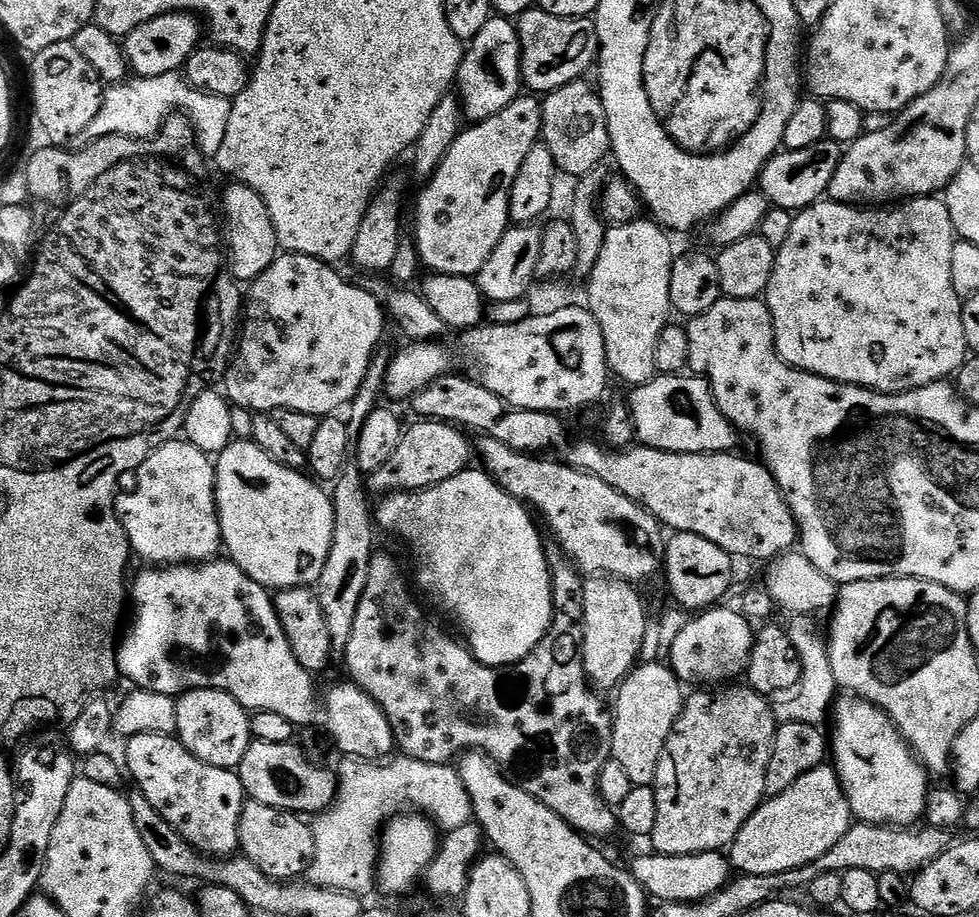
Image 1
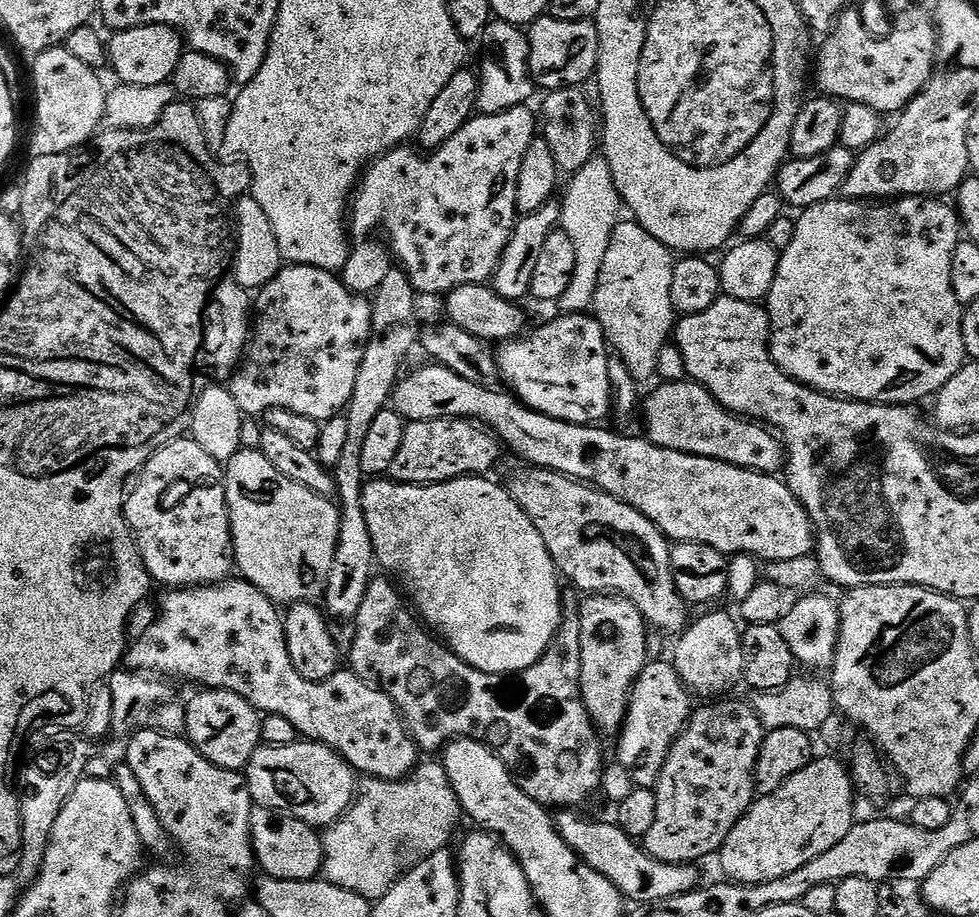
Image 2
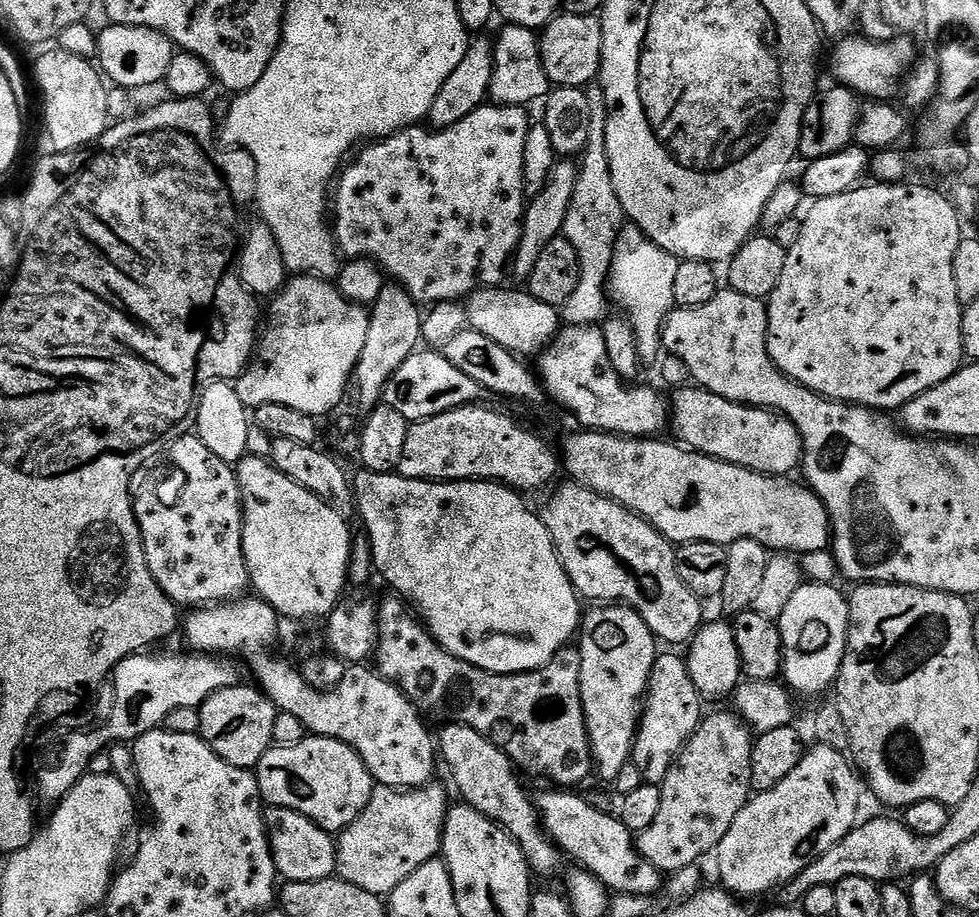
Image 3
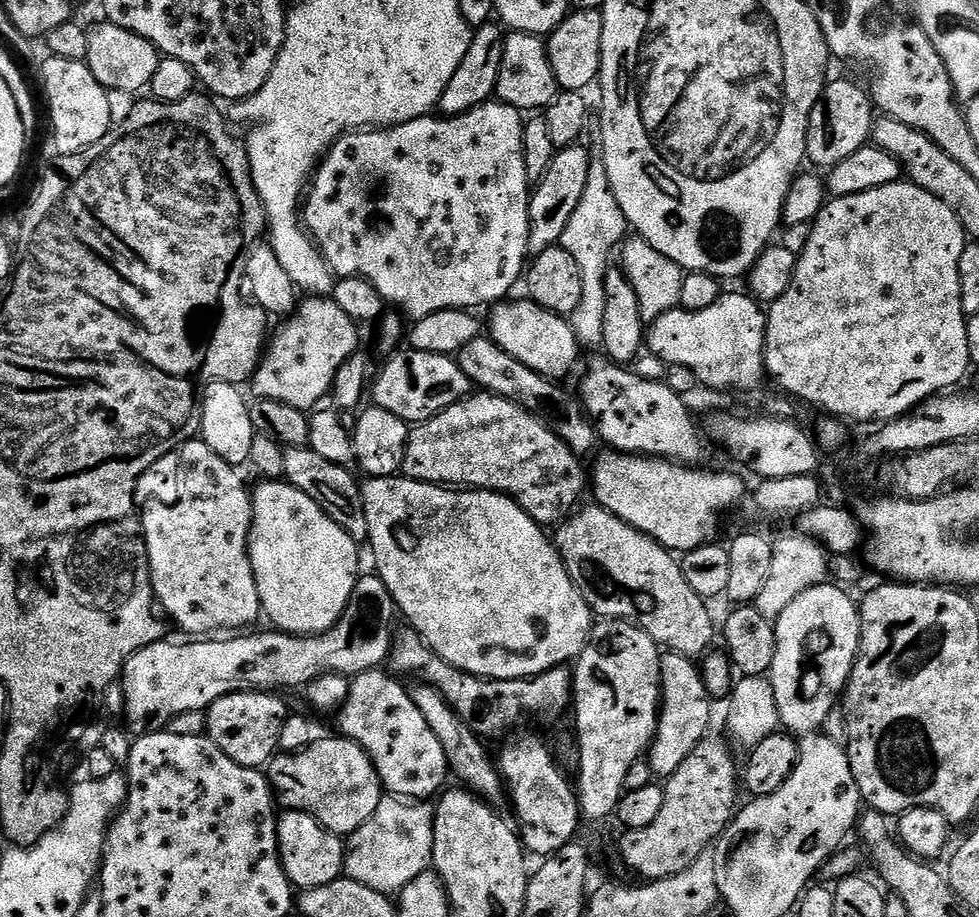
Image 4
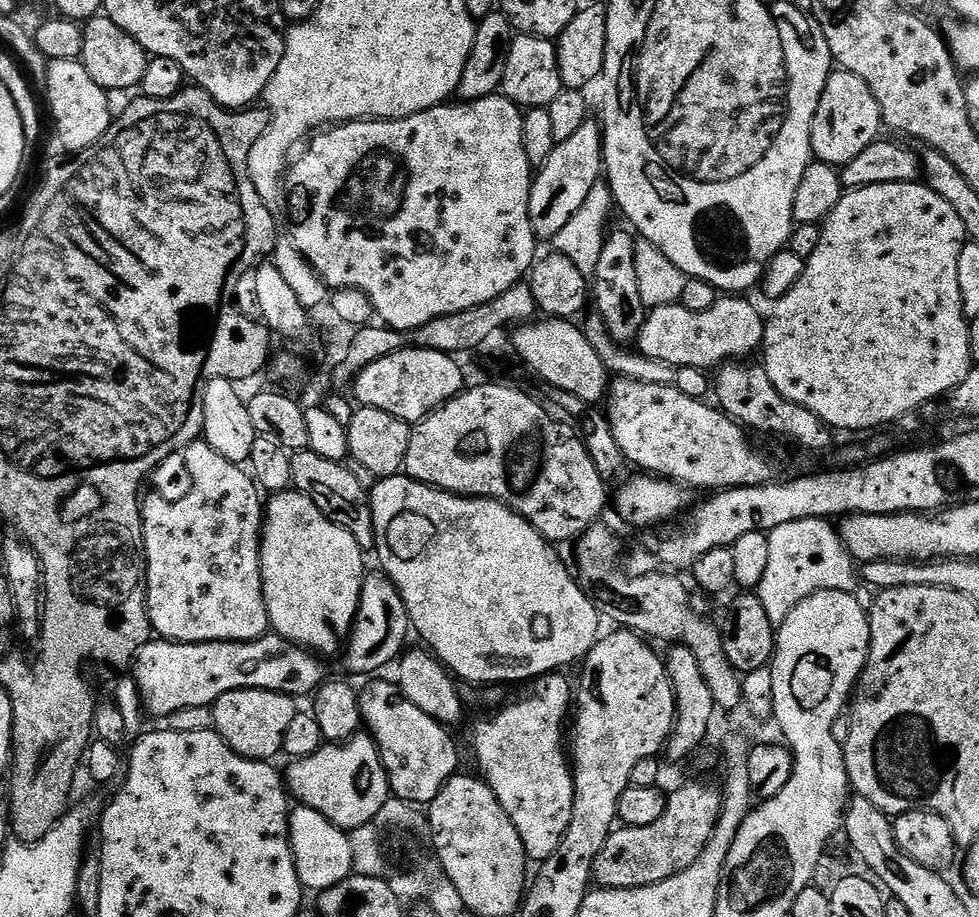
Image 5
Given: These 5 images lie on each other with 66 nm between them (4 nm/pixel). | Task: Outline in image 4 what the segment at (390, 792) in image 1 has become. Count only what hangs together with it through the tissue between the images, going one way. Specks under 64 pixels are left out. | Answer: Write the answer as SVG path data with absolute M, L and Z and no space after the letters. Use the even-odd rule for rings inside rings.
M385 794L378 802L378 810L353 836L347 837L344 849L344 876L362 882L385 894L399 893L418 874L429 871L434 850L434 820L436 813L428 802L409 802L407 799Z

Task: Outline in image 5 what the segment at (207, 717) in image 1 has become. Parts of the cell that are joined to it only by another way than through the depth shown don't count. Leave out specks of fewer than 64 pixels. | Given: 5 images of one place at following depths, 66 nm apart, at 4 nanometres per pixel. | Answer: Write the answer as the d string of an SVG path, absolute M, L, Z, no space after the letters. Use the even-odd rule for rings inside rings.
M230 690L211 705L212 728L240 756L251 760L271 761L271 756L280 756L290 722L298 711L297 701L281 692L254 690Z

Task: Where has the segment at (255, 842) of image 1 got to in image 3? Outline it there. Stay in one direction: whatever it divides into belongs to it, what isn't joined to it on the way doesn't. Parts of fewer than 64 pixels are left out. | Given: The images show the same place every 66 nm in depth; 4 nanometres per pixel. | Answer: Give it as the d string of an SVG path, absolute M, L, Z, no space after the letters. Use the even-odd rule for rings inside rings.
M269 807L264 813L268 841L276 871L288 882L318 882L336 876L336 840L333 833L322 830L298 810Z

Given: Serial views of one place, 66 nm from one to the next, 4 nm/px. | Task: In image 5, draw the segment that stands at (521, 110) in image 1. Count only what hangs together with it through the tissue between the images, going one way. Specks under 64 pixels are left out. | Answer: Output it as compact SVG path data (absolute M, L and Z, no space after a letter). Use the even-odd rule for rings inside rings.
M495 94L468 103L445 102L436 108L397 120L349 120L347 124L317 131L303 145L304 153L291 161L286 172L286 208L288 204L288 212L292 215L290 239L293 246L308 260L308 265L323 278L329 289L353 288L363 292L373 304L375 315L384 319L380 320L387 327L405 334L412 334L444 315L458 314L459 311L470 310L498 298L527 277L538 256L538 241L528 217L534 169L526 158L526 149L522 147L523 121L517 105L504 95Z

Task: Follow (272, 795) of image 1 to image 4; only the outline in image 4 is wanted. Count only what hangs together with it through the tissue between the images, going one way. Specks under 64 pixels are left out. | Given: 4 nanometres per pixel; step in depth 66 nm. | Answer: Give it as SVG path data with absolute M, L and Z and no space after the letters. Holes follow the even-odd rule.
M339 734L331 736L314 742L314 746L301 752L273 756L266 775L275 799L285 809L310 814L326 830L347 838L366 823L374 810L378 810L378 802L386 793L366 750Z

